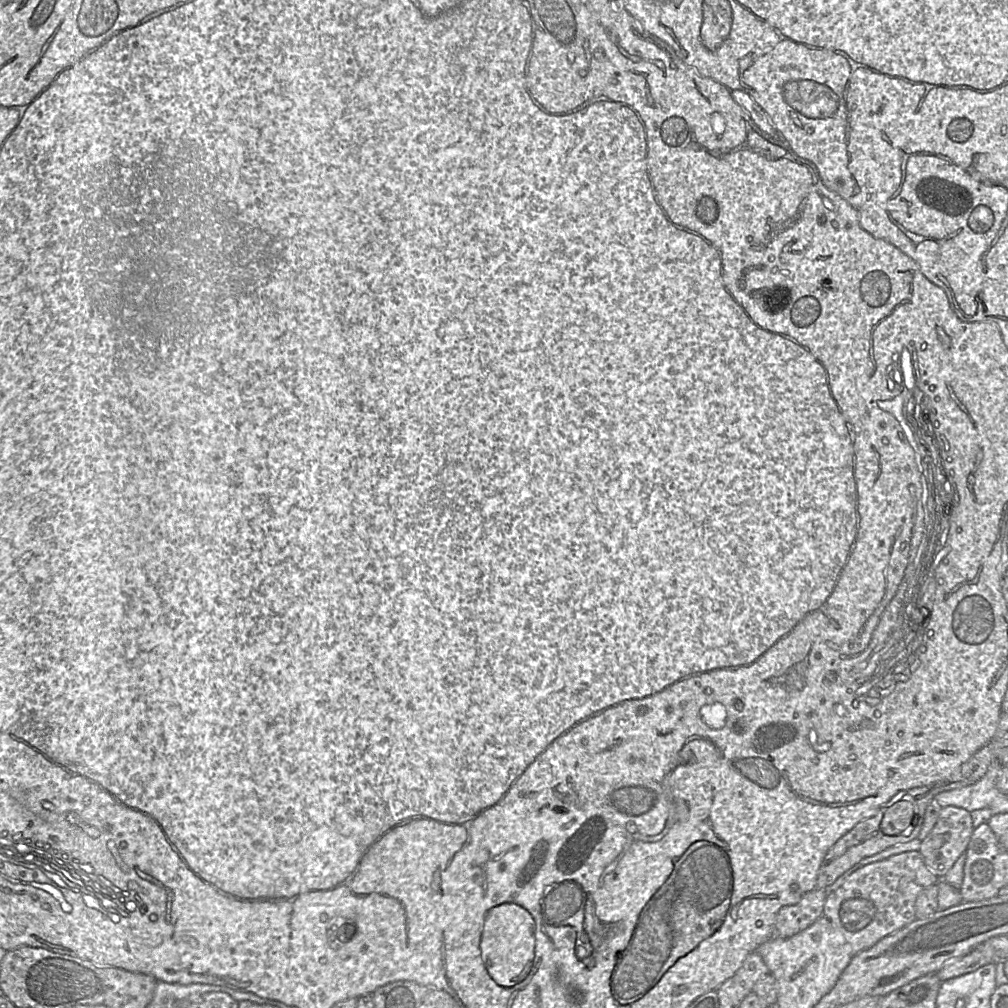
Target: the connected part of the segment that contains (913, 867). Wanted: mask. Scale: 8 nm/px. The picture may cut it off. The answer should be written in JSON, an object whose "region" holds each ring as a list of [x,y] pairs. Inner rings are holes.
{"region":[[[907,851],[866,865],[852,873],[825,900],[823,916],[844,935],[854,953],[866,950],[882,938],[900,930],[916,919],[915,903],[921,891],[936,884],[939,878],[926,866],[919,851]]]}

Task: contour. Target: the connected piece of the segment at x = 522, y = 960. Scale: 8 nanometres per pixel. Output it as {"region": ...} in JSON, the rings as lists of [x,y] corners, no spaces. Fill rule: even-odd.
{"region":[[[502,903],[486,914],[480,939],[485,968],[501,986],[513,987],[529,972],[535,955],[535,921],[532,915],[516,903]]]}

